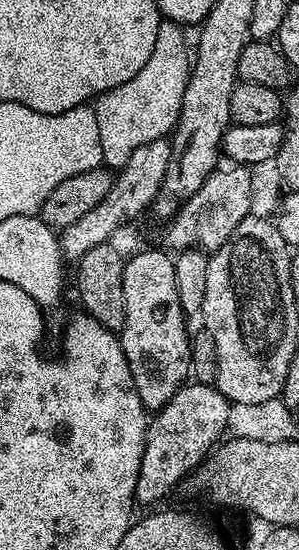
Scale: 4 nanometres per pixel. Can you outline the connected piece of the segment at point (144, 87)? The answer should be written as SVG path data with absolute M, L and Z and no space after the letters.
M168 19L162 20L159 39L151 50L151 59L143 63L139 75L127 79L119 87L101 94L92 106L99 123L99 143L103 147L103 162L110 170L124 167L127 159L143 143L160 137L168 138L177 128L179 111L183 107L183 91L189 82L191 45L185 42L182 26Z

